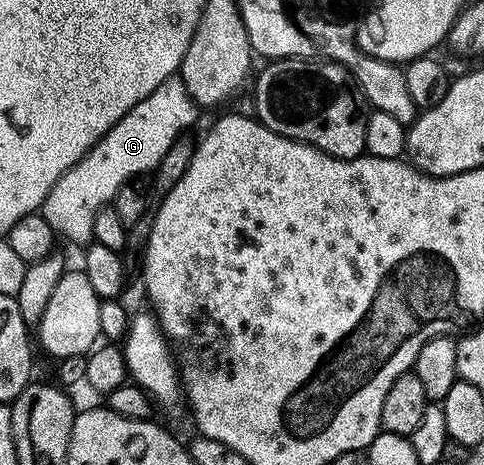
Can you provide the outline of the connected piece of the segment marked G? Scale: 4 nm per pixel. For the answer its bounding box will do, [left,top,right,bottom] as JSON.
[43,75,200,242]

